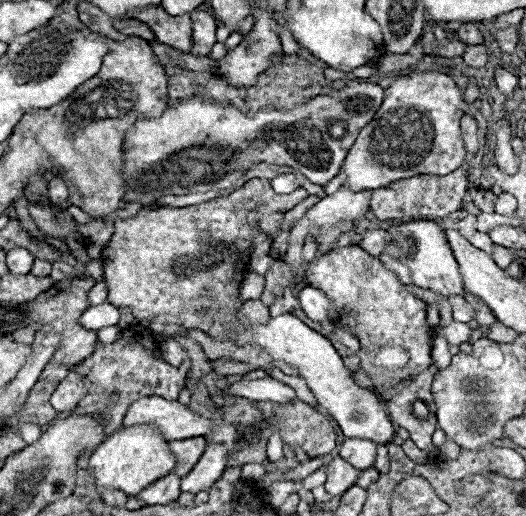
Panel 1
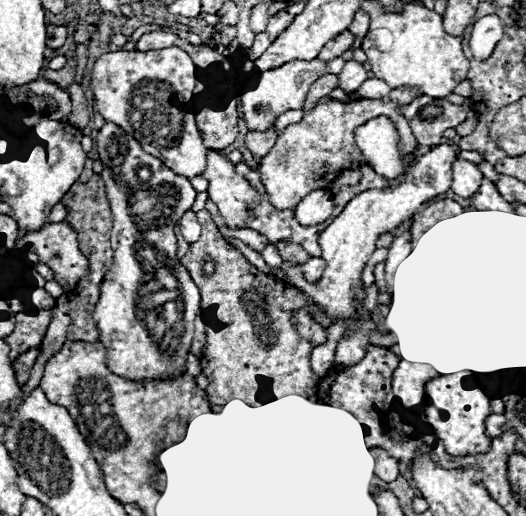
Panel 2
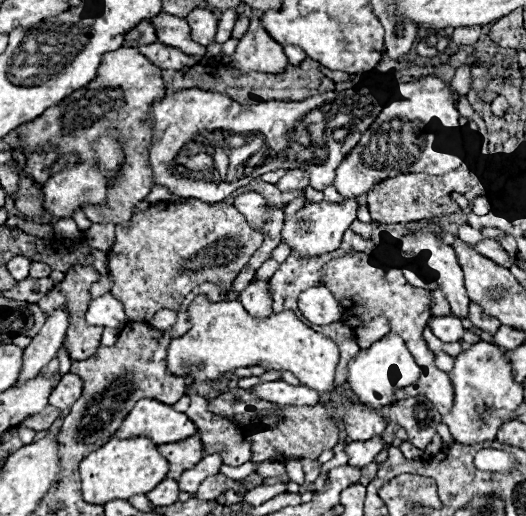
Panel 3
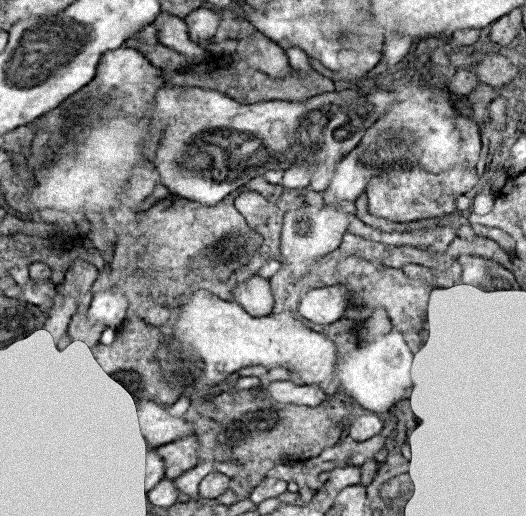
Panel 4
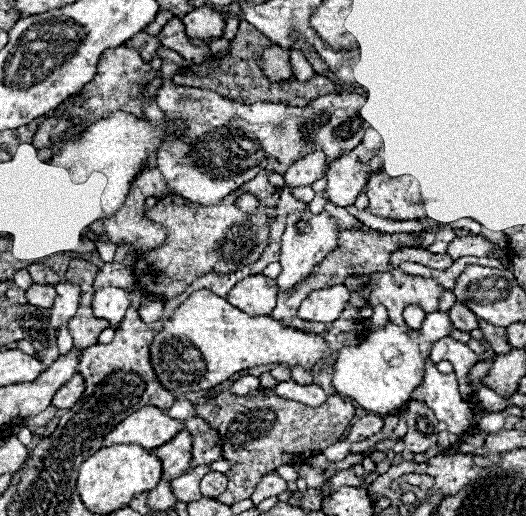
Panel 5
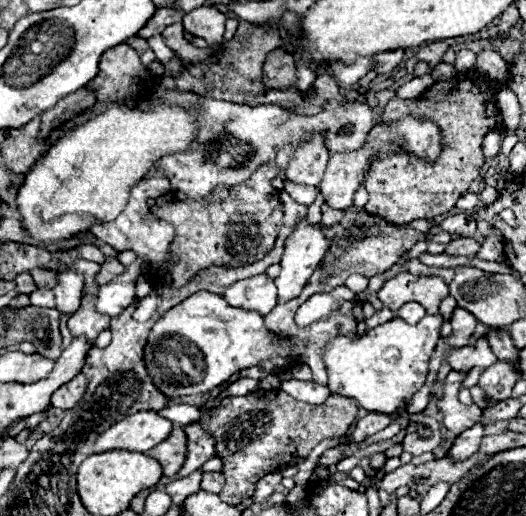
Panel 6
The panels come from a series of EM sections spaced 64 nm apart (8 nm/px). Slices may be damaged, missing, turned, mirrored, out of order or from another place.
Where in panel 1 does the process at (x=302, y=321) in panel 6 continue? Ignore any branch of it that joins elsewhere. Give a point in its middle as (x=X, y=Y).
(x=312, y=301)

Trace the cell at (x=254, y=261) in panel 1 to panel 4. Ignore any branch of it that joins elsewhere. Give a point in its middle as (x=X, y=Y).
(x=269, y=270)

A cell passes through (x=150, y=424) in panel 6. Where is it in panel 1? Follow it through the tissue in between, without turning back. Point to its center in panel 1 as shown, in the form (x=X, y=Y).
(x=176, y=420)

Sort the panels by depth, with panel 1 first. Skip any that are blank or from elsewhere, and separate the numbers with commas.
1, 2, 3, 4, 5, 6

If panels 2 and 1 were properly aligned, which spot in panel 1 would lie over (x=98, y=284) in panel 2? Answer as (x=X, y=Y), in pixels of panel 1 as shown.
(x=224, y=96)

